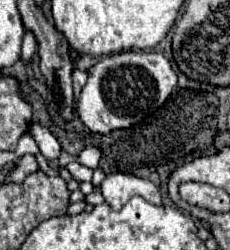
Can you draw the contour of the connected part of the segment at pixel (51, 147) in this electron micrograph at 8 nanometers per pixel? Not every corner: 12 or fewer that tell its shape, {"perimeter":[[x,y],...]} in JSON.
{"perimeter":[[32,123],[30,135],[40,153],[54,161],[60,155],[60,143],[42,125]]}

